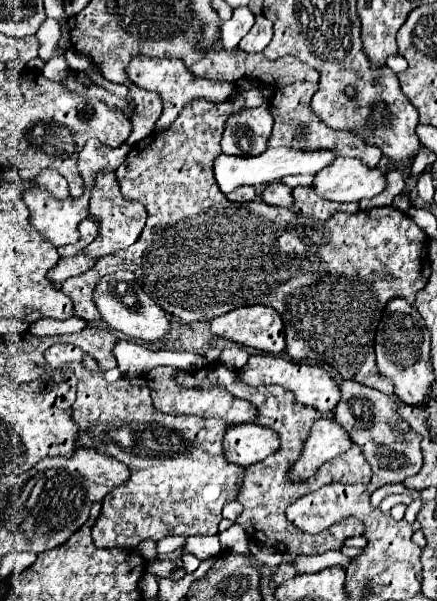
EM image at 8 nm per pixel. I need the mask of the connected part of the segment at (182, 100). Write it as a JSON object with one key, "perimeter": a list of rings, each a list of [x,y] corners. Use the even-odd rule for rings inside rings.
{"perimeter":[[[134,57],[132,63],[126,67],[126,75],[132,79],[132,83],[148,91],[158,91],[164,101],[164,111],[160,119],[156,121],[156,131],[164,131],[178,119],[182,107],[194,99],[210,99],[210,101],[226,101],[232,95],[232,85],[224,81],[210,81],[194,77],[180,59],[148,59],[148,57]]]}

